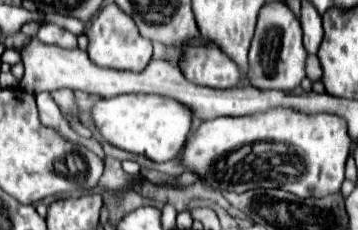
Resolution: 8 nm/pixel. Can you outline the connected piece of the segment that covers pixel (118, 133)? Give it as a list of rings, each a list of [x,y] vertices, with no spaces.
[[[116,95],[100,99],[92,109],[92,117],[108,143],[152,161],[174,159],[182,151],[192,127],[192,111],[180,101],[162,95]]]

